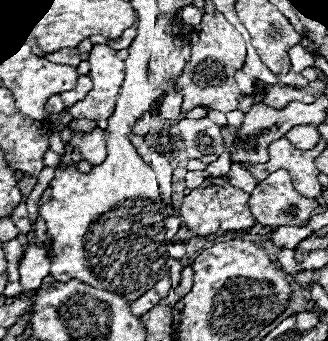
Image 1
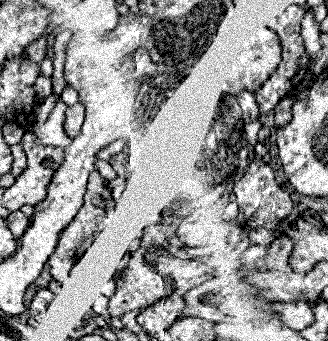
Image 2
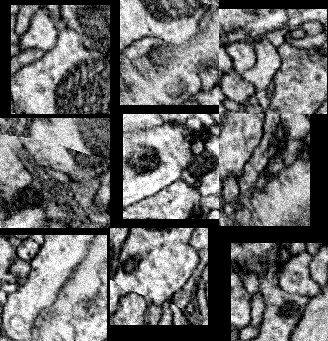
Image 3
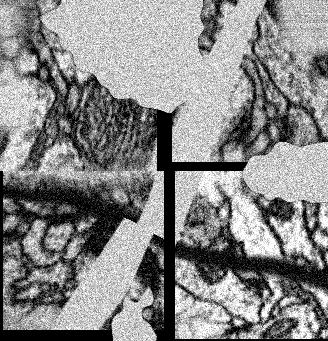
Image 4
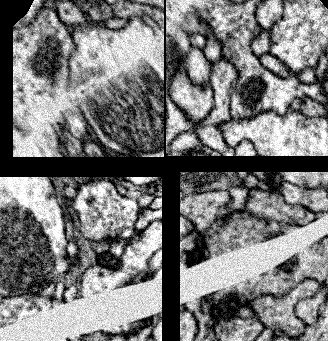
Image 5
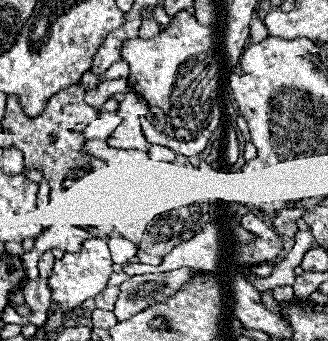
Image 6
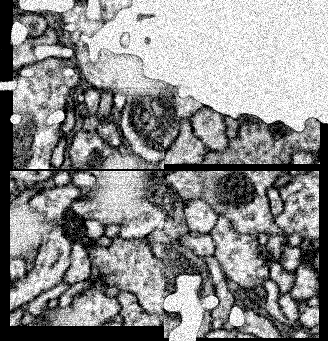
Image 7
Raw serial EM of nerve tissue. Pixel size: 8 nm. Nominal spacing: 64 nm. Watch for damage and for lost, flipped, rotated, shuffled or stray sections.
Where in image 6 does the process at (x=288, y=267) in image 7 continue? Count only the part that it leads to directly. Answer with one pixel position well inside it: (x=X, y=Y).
(x=73, y=177)

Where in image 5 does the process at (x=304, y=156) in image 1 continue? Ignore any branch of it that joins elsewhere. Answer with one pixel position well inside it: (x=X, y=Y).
(x=102, y=284)

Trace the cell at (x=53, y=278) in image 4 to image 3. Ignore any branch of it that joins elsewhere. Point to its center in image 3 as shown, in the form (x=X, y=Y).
(x=235, y=89)

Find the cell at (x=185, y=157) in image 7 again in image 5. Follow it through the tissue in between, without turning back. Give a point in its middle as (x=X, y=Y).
(x=197, y=103)

